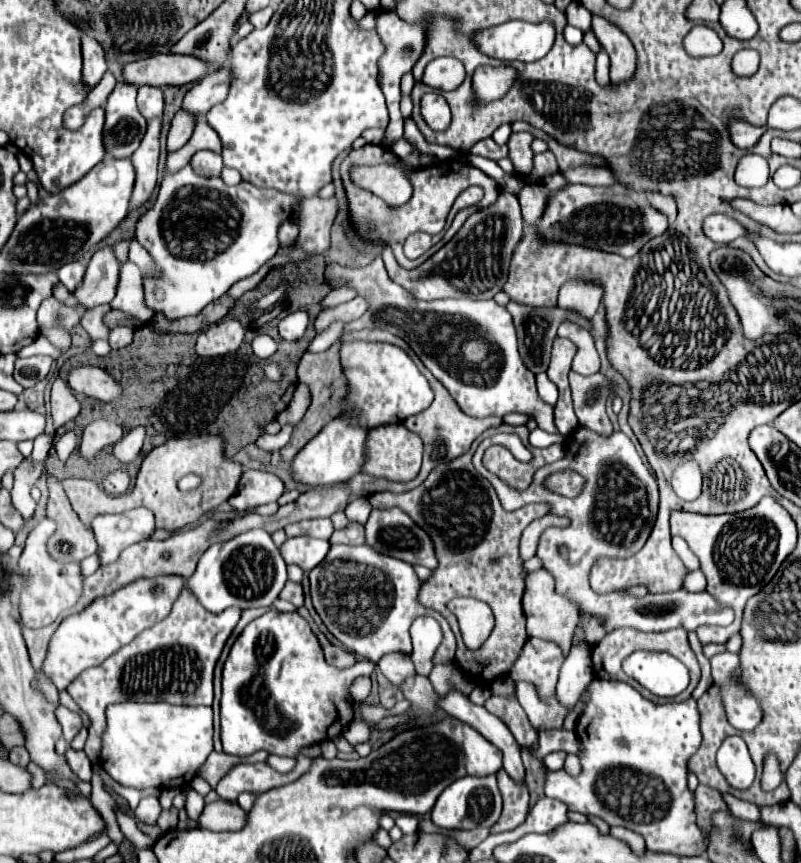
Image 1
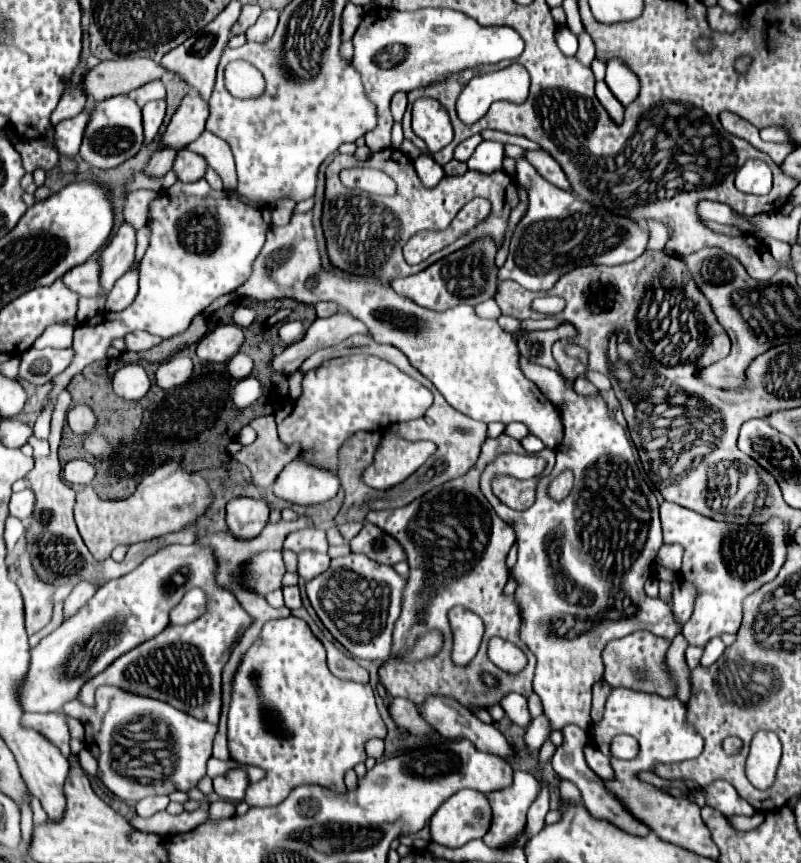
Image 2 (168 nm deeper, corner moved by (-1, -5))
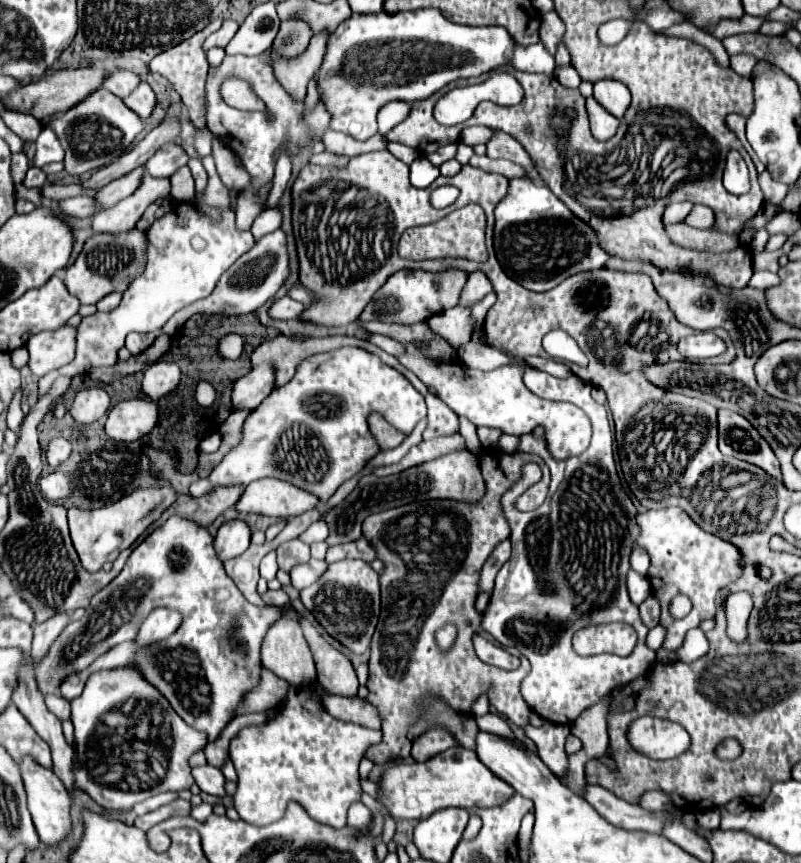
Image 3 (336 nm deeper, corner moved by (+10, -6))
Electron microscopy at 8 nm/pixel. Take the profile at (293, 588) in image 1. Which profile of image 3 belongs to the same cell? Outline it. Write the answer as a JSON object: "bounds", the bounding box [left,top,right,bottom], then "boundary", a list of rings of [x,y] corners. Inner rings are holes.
{"bounds":[263,589,289,607],"boundary":[[[283,589],[267,591],[267,593],[263,595],[263,601],[265,601],[267,605],[275,605],[275,607],[285,607],[285,605],[289,605],[289,597],[287,597],[287,593],[285,593]]]}

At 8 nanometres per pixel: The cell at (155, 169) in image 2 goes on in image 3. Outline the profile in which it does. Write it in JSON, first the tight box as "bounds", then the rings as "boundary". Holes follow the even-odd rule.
{"bounds":[95,167,145,209],"boundary":[[[137,167],[131,173],[127,173],[125,177],[119,177],[115,181],[111,181],[109,185],[101,187],[99,193],[95,195],[97,203],[103,209],[107,209],[107,207],[113,207],[117,201],[133,195],[137,191],[137,185],[141,185],[141,177],[143,175],[145,175],[145,169],[143,167]]]}

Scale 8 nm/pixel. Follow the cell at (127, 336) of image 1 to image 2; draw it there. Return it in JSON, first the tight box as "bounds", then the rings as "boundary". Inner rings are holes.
{"bounds":[126,330,162,352],"boundary":[[[140,330],[126,336],[126,346],[128,346],[128,350],[132,350],[132,352],[150,350],[150,348],[154,348],[154,346],[160,344],[160,342],[162,342],[160,336],[154,336],[154,334],[150,334],[150,332],[140,332]]]}

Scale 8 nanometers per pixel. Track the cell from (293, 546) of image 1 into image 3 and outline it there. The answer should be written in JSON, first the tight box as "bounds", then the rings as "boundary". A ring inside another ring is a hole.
{"bounds":[291,559,327,589],"boundary":[[[311,559],[305,565],[295,565],[291,569],[291,585],[295,589],[309,587],[311,583],[315,583],[325,573],[325,569],[327,569],[327,563],[319,561],[319,559]]]}

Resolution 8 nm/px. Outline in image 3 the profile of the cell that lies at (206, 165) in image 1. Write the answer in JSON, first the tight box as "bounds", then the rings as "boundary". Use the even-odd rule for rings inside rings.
{"bounds":[145,145,189,177],"boundary":[[[163,145],[147,163],[145,169],[149,175],[153,177],[171,177],[175,171],[179,171],[181,167],[185,167],[189,161],[187,153],[183,151],[181,145]]]}

